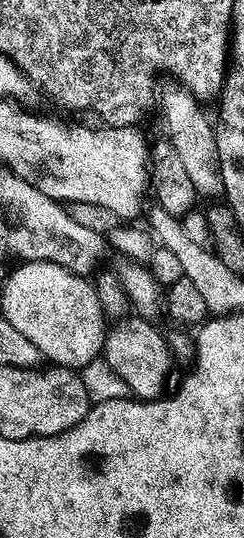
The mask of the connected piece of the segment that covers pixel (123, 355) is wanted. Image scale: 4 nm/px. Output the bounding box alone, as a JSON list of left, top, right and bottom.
[102,315,172,399]

